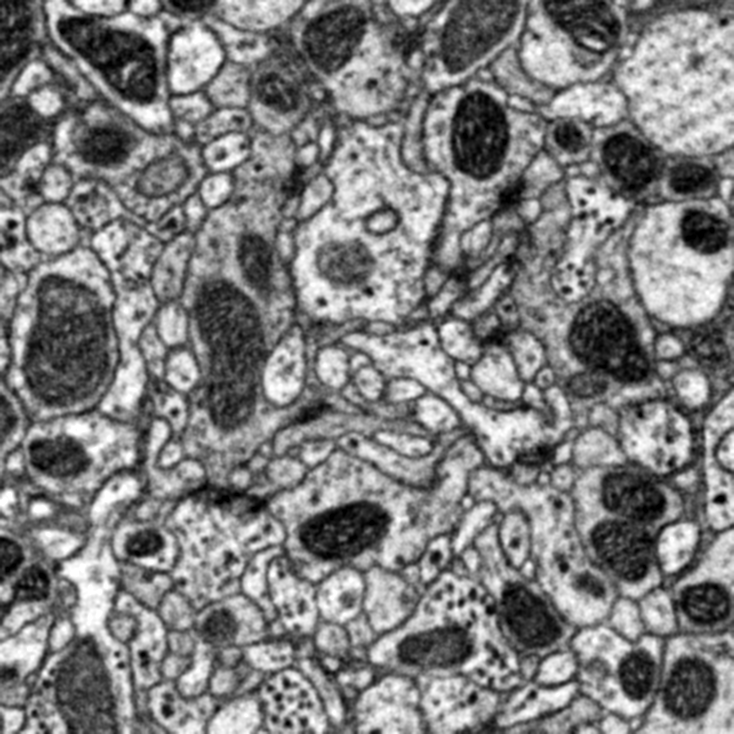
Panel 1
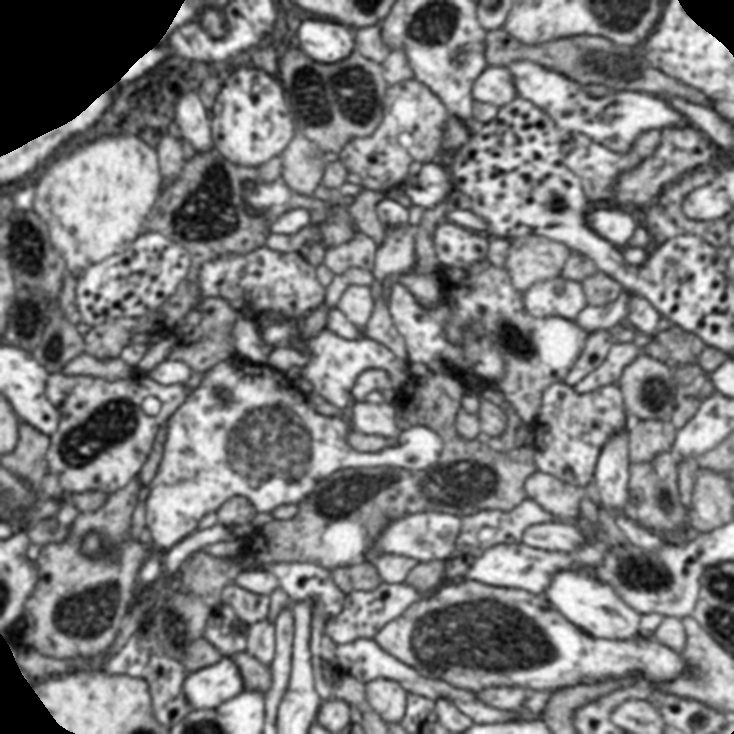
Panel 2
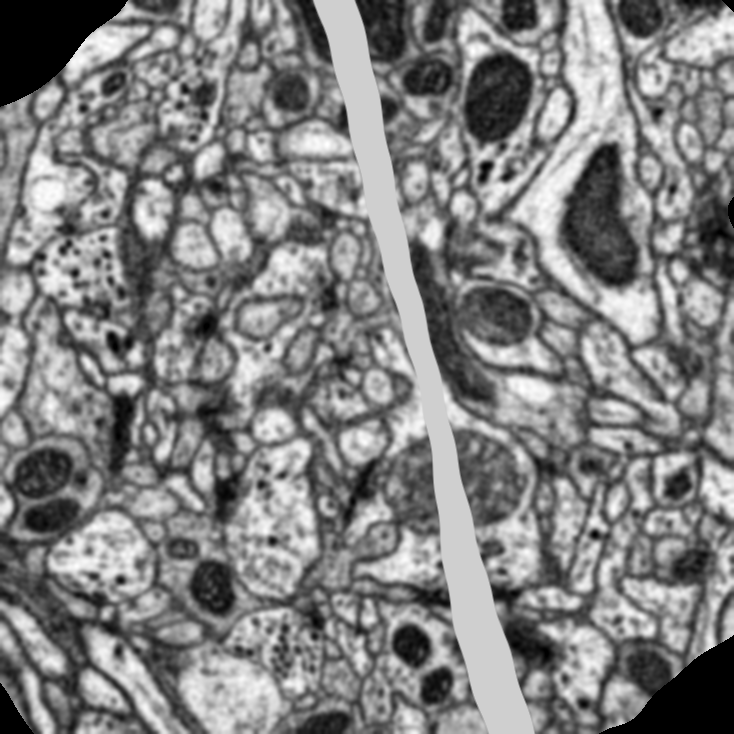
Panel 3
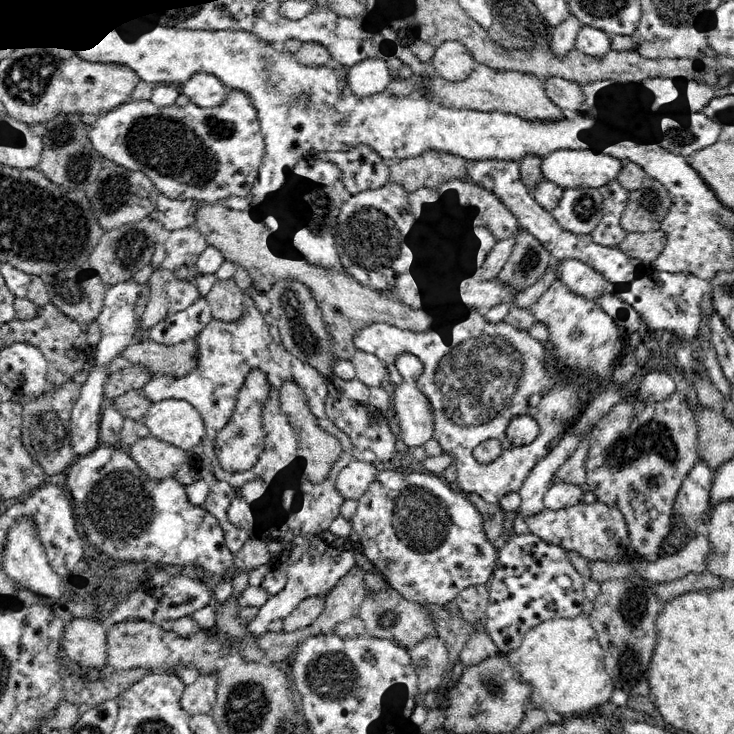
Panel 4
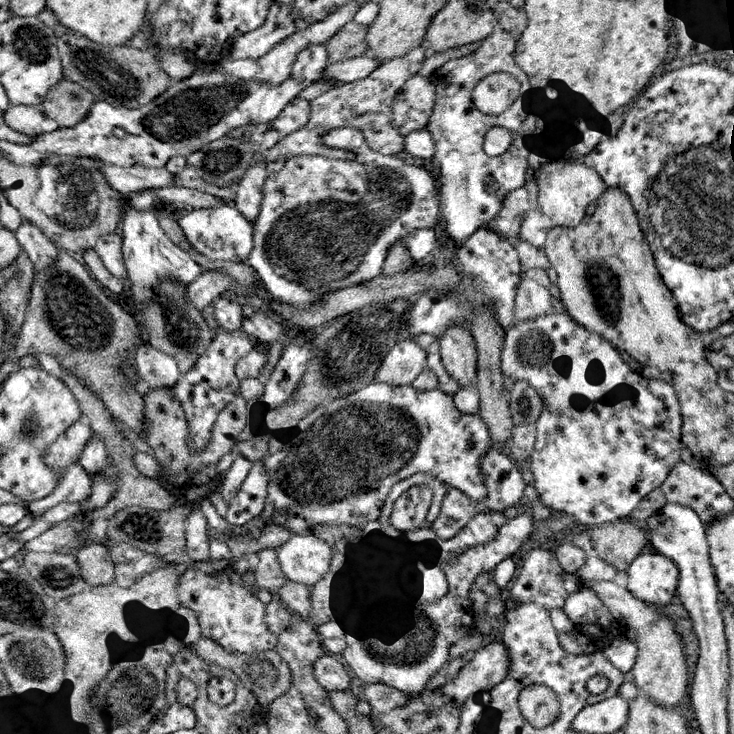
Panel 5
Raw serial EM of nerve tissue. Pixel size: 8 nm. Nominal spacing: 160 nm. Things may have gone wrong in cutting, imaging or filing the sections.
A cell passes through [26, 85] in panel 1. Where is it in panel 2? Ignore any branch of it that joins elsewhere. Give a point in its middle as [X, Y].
[296, 712]

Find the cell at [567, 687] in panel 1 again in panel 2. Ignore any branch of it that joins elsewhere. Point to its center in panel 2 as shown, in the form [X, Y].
[617, 118]

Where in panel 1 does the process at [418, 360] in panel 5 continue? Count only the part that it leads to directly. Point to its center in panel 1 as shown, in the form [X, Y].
[435, 414]

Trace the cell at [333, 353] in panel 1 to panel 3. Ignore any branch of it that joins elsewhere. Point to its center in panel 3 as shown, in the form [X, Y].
[377, 388]

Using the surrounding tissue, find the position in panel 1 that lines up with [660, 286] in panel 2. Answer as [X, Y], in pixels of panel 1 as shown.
[301, 677]

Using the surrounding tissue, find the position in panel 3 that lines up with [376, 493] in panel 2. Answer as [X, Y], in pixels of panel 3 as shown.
[470, 370]

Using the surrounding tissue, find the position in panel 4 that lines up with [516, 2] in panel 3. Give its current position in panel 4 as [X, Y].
[90, 89]

